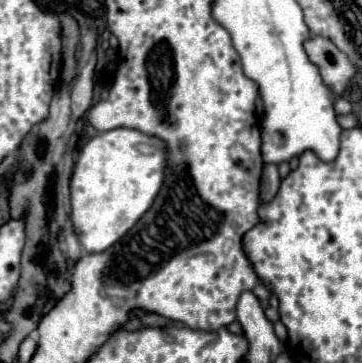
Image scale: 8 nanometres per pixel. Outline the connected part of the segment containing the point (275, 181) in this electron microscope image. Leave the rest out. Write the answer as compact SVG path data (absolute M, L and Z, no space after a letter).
M266 164L262 172L262 182L260 182L260 200L272 200L274 192L278 192L280 176L278 176L278 166L276 164Z

